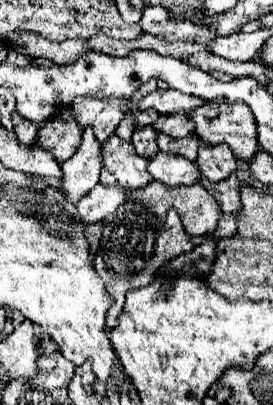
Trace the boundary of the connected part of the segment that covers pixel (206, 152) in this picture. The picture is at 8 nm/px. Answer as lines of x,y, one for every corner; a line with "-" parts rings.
201,145
197,165
209,181
223,181
237,169
237,161
227,145

